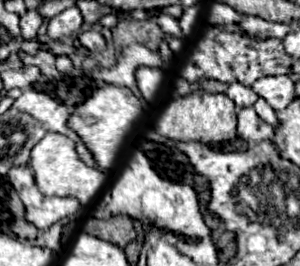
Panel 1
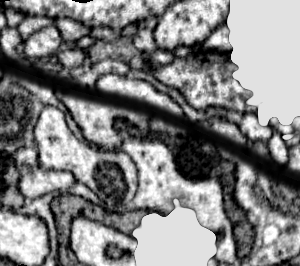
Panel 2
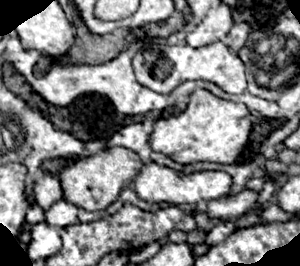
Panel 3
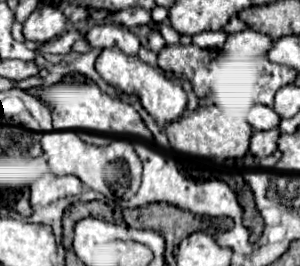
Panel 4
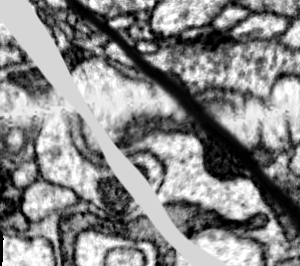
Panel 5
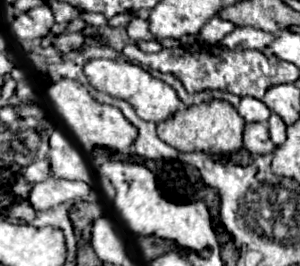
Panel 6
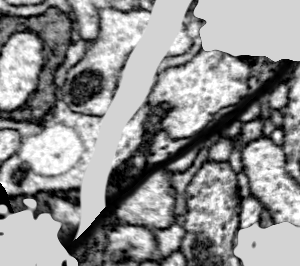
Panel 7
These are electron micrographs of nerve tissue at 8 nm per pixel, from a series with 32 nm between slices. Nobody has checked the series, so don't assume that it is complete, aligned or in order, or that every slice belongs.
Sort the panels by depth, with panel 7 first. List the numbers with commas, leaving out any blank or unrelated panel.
7, 1, 2, 6, 5, 3, 4

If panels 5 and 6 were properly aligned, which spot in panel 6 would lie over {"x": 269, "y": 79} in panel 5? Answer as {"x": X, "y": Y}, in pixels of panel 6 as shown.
{"x": 261, "y": 83}

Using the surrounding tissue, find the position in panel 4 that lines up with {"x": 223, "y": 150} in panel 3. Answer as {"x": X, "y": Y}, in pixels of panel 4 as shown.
{"x": 90, "y": 98}

